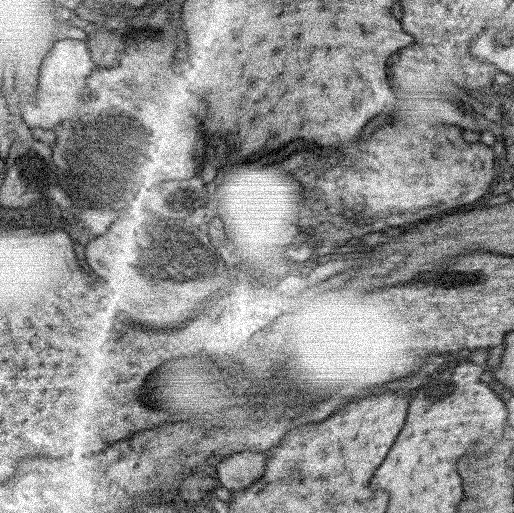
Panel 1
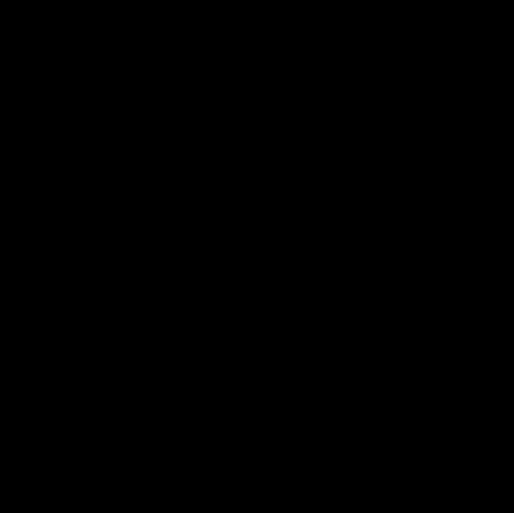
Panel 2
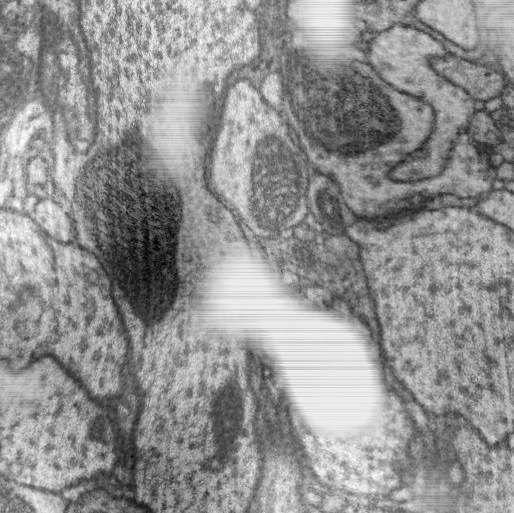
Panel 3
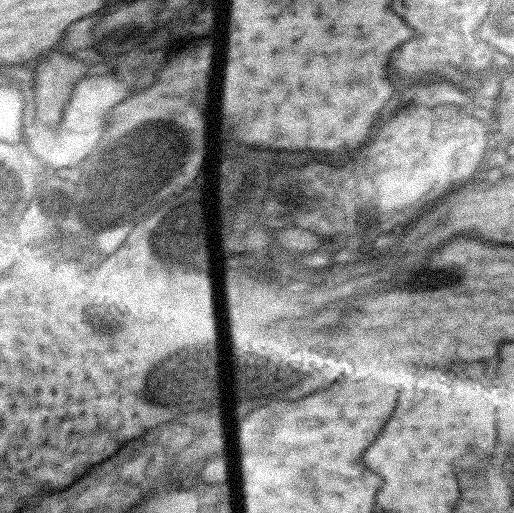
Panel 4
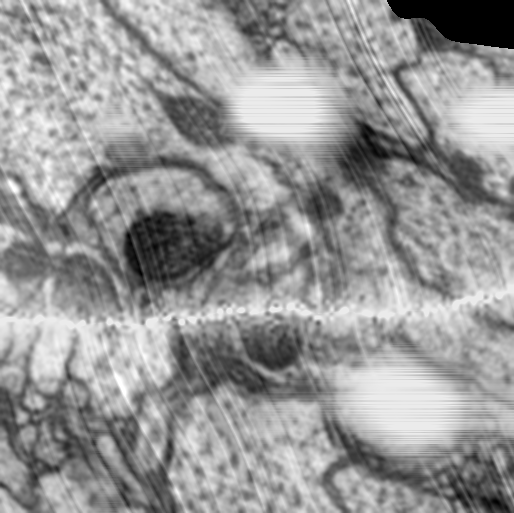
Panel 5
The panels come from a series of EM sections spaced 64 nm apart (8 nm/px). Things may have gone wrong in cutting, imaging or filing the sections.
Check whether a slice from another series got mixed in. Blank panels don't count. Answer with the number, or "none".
none

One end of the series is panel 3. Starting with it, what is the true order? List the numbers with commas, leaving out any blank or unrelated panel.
3, 4, 1, 5

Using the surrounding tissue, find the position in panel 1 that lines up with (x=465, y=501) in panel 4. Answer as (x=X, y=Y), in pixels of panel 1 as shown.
(x=468, y=498)

